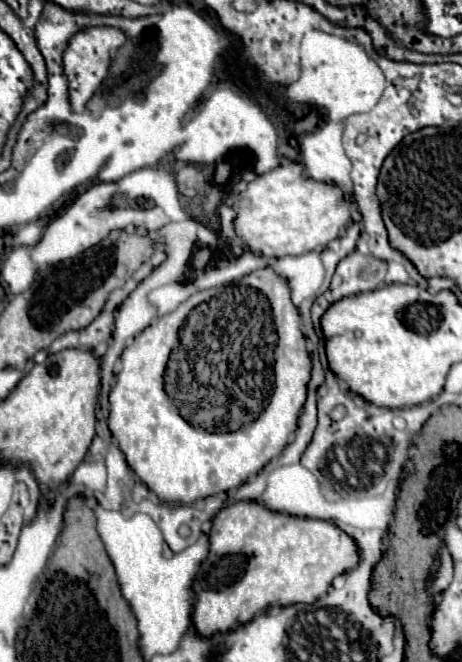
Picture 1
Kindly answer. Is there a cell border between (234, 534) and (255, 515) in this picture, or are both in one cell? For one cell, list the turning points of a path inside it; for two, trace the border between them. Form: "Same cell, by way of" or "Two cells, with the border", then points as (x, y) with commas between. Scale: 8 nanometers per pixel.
Same cell, by way of (247, 529)

